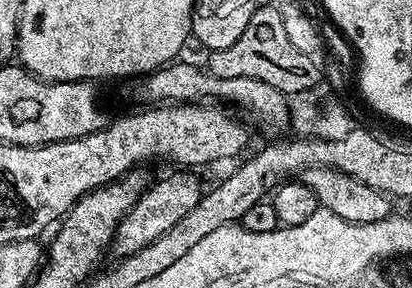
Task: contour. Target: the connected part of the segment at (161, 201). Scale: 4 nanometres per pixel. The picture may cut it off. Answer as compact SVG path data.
M175 172L179 173L173 173L170 177L155 182L154 185L152 182L140 200L129 208L113 236L111 253L114 253L114 258L130 257L135 255L135 251L143 251L143 247L155 243L155 239L159 239L159 235L167 235L167 231L171 231L171 227L175 227L175 223L179 223L179 219L183 219L183 215L187 215L187 211L192 211L195 203L199 203L203 186L201 186L200 179L193 174L196 172Z

